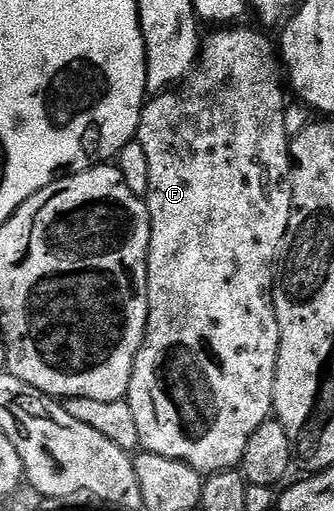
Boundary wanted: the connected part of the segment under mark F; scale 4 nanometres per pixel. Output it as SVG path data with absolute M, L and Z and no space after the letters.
M243 27L216 28L202 38L199 59L191 74L165 93L156 93L144 104L139 120L137 139L145 147L149 159L149 187L147 210L151 216L151 238L147 256L147 298L149 315L141 351L133 363L133 375L125 400L133 407L137 423L139 444L146 452L165 455L169 459L184 461L197 472L210 475L225 473L242 466L245 446L253 431L272 416L275 400L273 387L277 375L279 354L279 328L271 289L275 285L275 262L285 239L291 218L291 142L287 133L287 97L285 77L281 72L281 58L276 46L263 33Z

